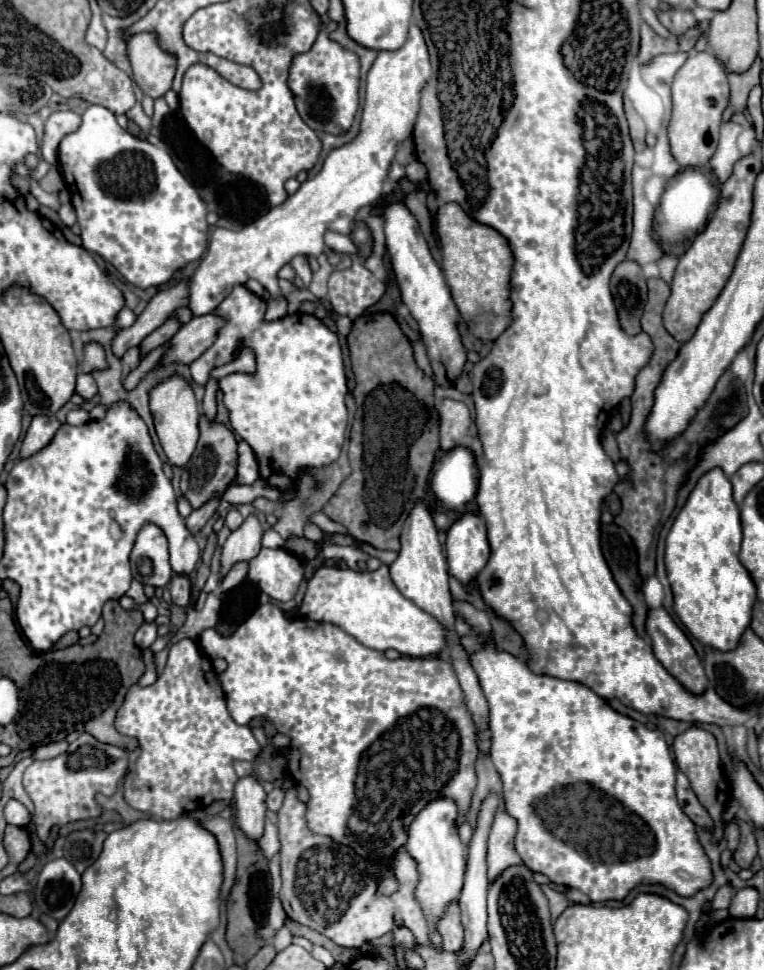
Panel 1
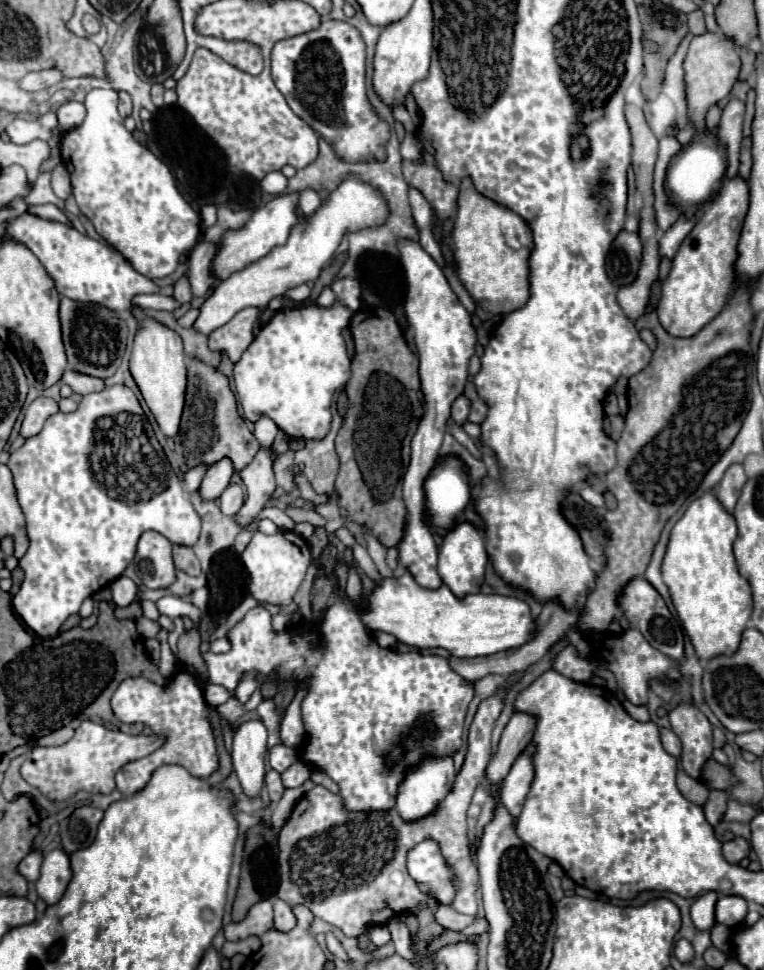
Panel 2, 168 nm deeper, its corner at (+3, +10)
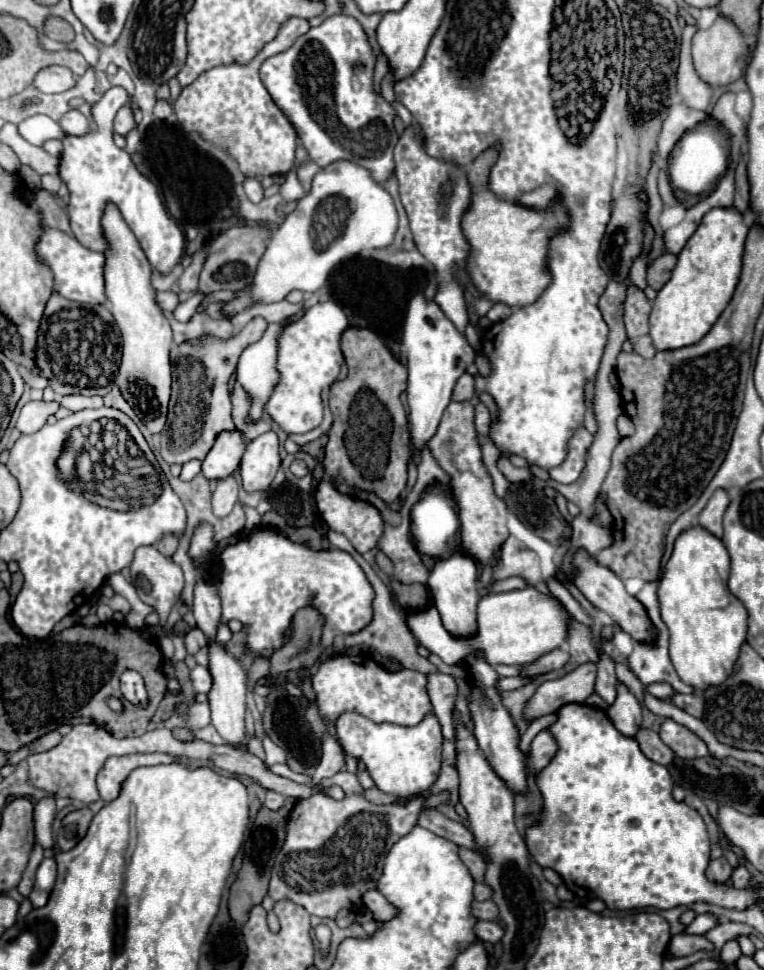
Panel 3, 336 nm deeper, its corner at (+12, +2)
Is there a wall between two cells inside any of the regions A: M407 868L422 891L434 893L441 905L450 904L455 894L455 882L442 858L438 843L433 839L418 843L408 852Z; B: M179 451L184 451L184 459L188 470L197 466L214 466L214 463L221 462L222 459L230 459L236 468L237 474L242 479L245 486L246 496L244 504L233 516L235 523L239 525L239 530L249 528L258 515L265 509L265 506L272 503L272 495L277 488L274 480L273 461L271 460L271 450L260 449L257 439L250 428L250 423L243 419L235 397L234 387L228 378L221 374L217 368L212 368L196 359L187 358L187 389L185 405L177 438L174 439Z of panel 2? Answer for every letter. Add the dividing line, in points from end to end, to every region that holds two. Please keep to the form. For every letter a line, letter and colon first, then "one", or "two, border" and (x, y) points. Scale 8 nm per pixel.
A: one
B: two, border (260, 449), (249, 463), (237, 470)

